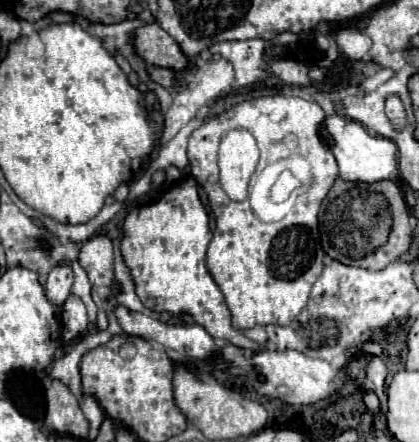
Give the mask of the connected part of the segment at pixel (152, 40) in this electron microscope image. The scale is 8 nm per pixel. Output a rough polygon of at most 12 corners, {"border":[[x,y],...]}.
{"border":[[157,22],[135,32],[147,64],[185,72],[189,60]]}

